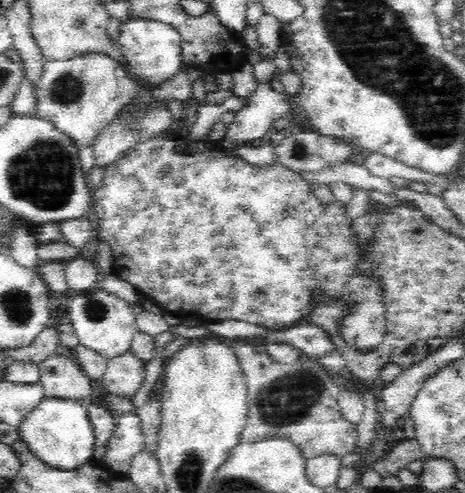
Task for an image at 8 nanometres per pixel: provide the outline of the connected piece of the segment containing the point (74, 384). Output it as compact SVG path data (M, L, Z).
M50 355L38 363L40 383L48 398L82 400L93 396L94 383L84 374L75 359Z

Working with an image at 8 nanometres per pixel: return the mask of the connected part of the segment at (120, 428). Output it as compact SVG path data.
M119 414L104 458L98 463L110 472L126 475L134 456L145 448L143 420L137 414Z

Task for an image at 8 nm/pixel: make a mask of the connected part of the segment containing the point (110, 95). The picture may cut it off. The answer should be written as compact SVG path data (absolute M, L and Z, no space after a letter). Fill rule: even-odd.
M92 51L71 59L46 60L36 84L35 111L28 115L54 123L68 138L74 139L75 147L80 151L92 147L100 130L104 130L120 110L138 96L150 98L127 77L118 59L102 51Z

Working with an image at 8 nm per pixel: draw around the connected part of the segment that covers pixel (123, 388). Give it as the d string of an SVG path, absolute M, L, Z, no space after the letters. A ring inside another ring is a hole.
M128 351L118 358L108 360L108 366L102 386L115 394L133 399L144 386L146 363L134 351Z

